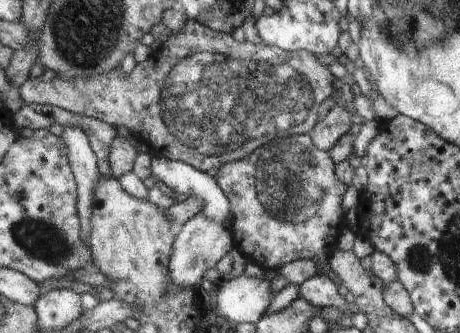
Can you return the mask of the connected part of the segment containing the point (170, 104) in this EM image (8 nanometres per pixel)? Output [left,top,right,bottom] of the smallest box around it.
[21,18,343,174]

